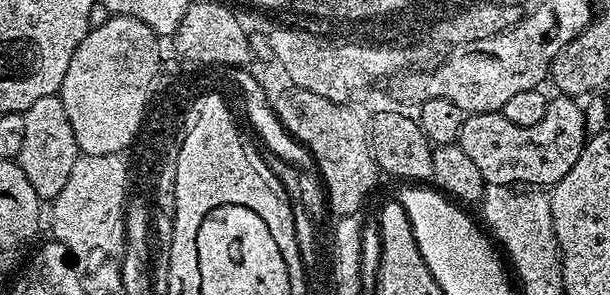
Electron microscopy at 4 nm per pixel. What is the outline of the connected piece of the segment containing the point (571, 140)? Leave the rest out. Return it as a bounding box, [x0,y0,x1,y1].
[457,94,588,186]

